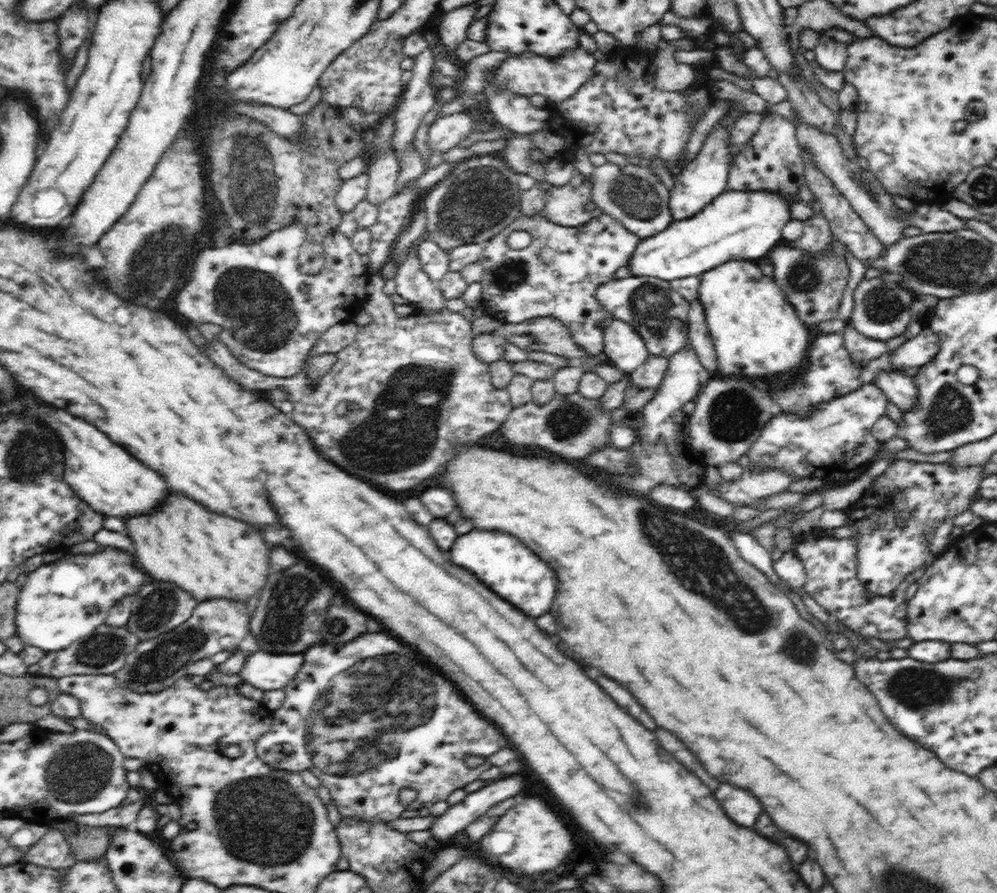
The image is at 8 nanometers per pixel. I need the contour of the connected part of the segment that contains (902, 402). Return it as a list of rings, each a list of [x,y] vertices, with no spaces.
[[[880,371],[873,380],[890,403],[894,403],[903,411],[913,409],[918,404],[918,387],[913,377],[900,371]]]

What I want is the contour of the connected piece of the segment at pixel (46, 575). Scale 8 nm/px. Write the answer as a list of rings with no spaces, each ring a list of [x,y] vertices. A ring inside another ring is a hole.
[[[100,547],[100,551],[95,554],[68,554],[66,558],[60,558],[52,564],[40,566],[38,570],[27,574],[26,584],[22,586],[16,600],[17,614],[15,621],[16,635],[20,637],[25,645],[41,648],[43,651],[64,649],[73,643],[74,638],[88,636],[98,624],[102,624],[104,618],[106,618],[106,610],[110,610],[118,600],[122,600],[128,594],[137,594],[140,586],[146,582],[144,572],[136,566],[136,562],[126,552],[114,548]],[[100,582],[106,582],[106,586],[100,588]],[[84,608],[88,610],[86,614],[82,614]]]

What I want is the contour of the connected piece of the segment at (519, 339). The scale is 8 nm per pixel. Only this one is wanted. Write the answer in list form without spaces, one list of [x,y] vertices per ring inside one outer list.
[[[551,316],[530,318],[518,324],[504,323],[496,331],[502,338],[526,352],[540,350],[564,356],[575,362],[584,361],[586,356],[584,350],[574,344],[567,326]]]

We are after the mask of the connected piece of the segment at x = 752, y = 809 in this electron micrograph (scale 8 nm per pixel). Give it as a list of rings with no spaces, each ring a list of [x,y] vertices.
[[[720,784],[720,788],[714,792],[716,800],[722,804],[724,812],[734,820],[736,824],[744,828],[752,828],[756,818],[762,812],[760,802],[746,790],[734,788],[730,784]]]

